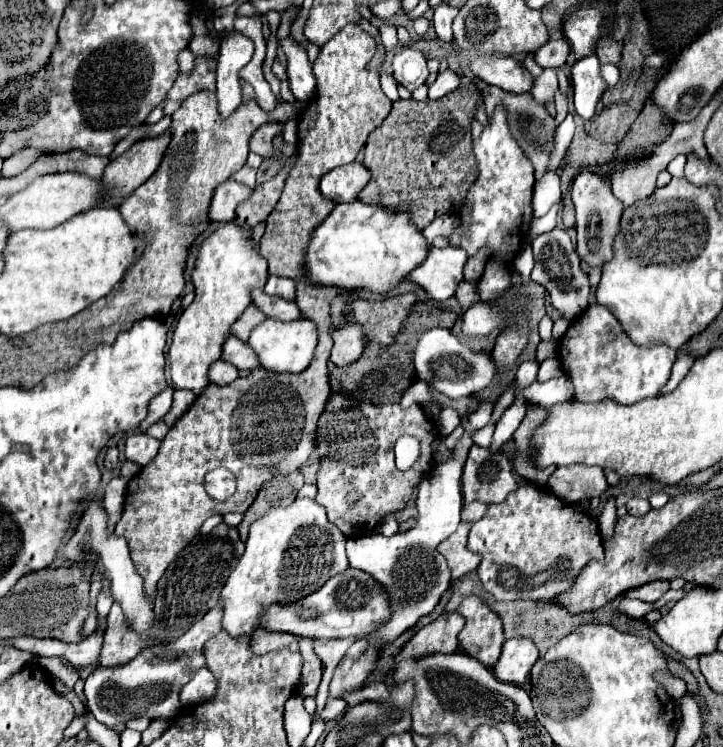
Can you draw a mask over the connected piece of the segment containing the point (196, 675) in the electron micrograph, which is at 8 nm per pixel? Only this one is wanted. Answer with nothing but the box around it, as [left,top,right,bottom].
[181,668,217,704]

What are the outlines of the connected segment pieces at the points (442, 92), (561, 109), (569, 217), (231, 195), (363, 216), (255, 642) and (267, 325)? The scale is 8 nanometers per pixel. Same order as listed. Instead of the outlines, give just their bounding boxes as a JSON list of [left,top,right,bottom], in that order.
[[429,70,461,100],[555,90,567,124],[563,198,575,228],[209,180,253,222],[305,202,429,294],[251,630,295,654],[249,318,317,372]]

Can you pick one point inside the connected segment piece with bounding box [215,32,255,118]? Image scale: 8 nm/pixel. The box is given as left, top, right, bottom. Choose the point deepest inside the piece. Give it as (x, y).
(236, 51)

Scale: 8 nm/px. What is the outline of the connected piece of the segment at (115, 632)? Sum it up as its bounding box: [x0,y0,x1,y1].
[101,602,143,666]

